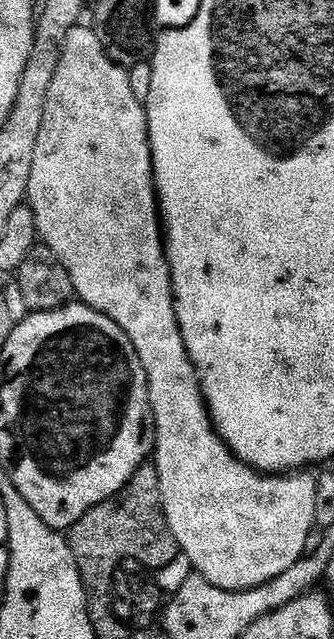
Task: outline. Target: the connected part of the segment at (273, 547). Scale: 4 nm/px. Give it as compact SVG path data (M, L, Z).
M78 24L75 28L71 28L71 32L67 32L67 40L63 40L63 52L59 56L59 68L55 68L55 80L51 80L51 92L47 96L47 108L43 112L43 128L39 128L39 140L35 143L35 164L31 164L31 180L29 181L29 193L27 195L27 205L32 208L33 215L35 216L35 224L37 225L37 237L45 245L51 253L59 260L59 264L63 264L63 268L67 268L67 276L71 276L71 284L73 285L74 295L80 301L85 302L91 308L95 308L95 312L103 312L103 316L107 316L111 320L115 320L115 324L119 324L119 328L123 328L123 332L127 332L127 340L131 340L131 344L135 348L135 352L139 356L139 360L143 364L143 372L147 372L147 388L149 389L149 413L151 415L152 425L155 427L155 437L151 442L151 462L156 466L159 472L159 492L161 493L161 503L163 504L163 512L167 524L171 528L171 532L177 541L177 549L186 558L192 568L198 575L201 575L207 582L211 583L215 588L223 590L249 590L257 589L263 584L267 584L277 576L286 572L287 568L299 561L300 558L307 554L310 549L309 533L315 530L315 488L317 487L316 477L309 472L290 472L280 476L266 476L260 470L253 470L247 463L240 462L239 459L229 451L229 446L221 439L216 428L213 426L213 419L209 417L209 407L205 404L205 397L201 391L201 377L197 374L197 369L193 367L191 356L185 347L185 341L181 335L181 325L177 319L175 312L175 304L173 303L173 281L171 280L171 272L169 271L169 257L165 255L165 240L163 237L163 227L161 224L161 216L159 213L159 203L157 200L157 185L153 182L153 153L151 152L151 144L149 143L149 121L145 115L144 105L135 100L135 92L131 92L131 80L127 73L126 67L119 66L117 63L112 62L107 56L107 52L103 48L103 44L99 40L97 31L90 28L85 24Z

